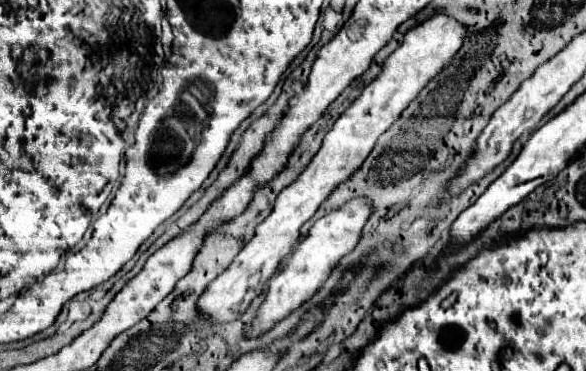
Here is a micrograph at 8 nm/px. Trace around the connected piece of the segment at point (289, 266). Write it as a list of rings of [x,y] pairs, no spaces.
[[[354,198],[348,204],[344,204],[340,210],[326,214],[324,218],[320,218],[308,232],[308,236],[294,248],[292,256],[288,258],[286,266],[280,270],[280,274],[276,274],[270,280],[270,288],[268,288],[268,296],[264,300],[264,304],[260,306],[260,312],[254,320],[254,326],[250,330],[252,336],[258,336],[266,330],[270,330],[278,320],[286,318],[292,310],[300,308],[328,278],[330,270],[340,262],[340,258],[344,258],[360,240],[360,232],[364,222],[370,216],[370,204],[366,198]]]

